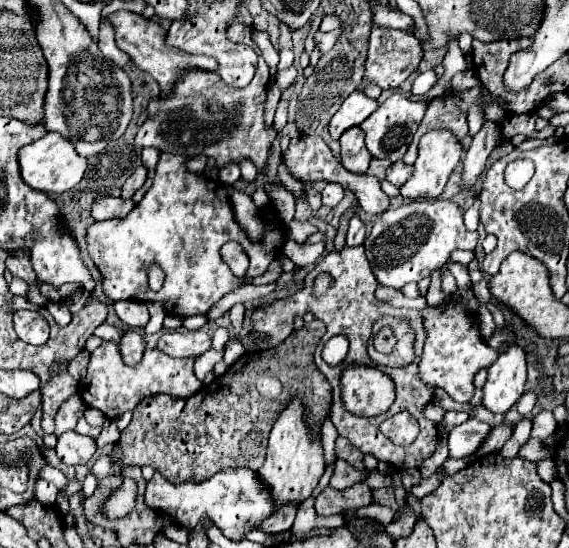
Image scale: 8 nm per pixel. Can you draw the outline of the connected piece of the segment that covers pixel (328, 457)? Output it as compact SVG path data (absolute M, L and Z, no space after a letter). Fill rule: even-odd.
M327 416L321 428L323 436L323 449L325 454L325 465L328 466L336 461L335 456L335 441L339 434L333 425L330 416Z

